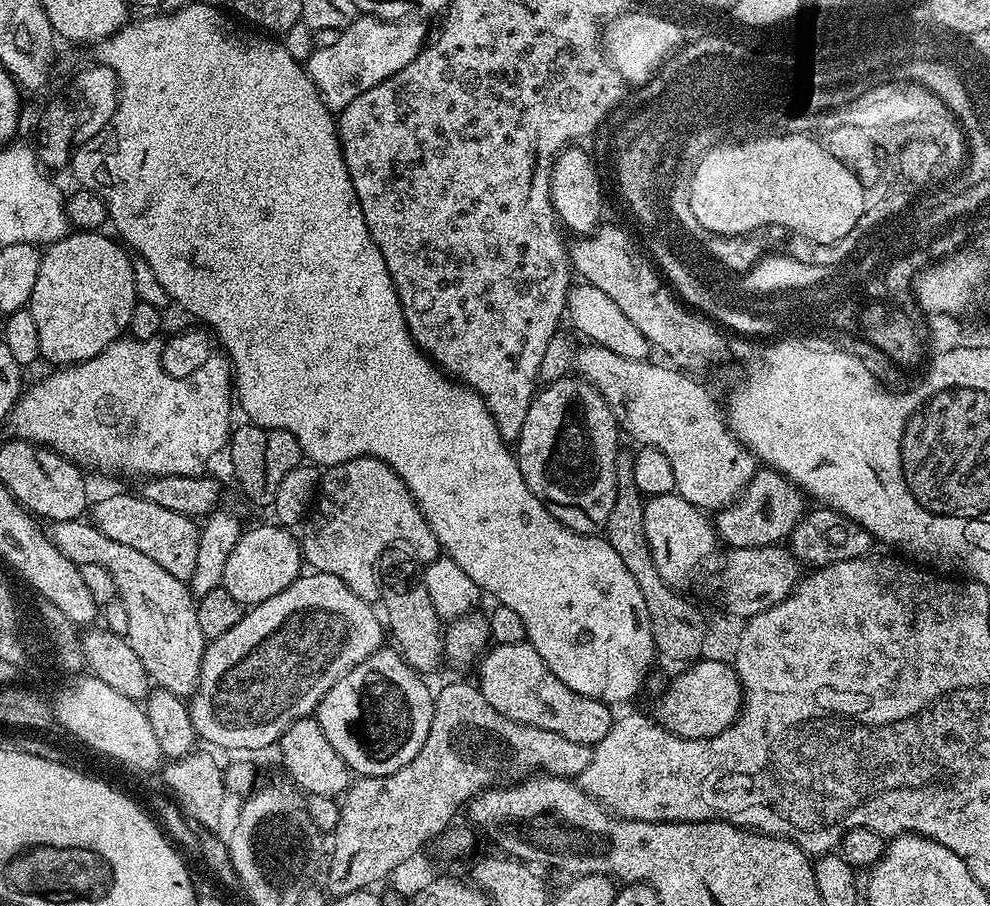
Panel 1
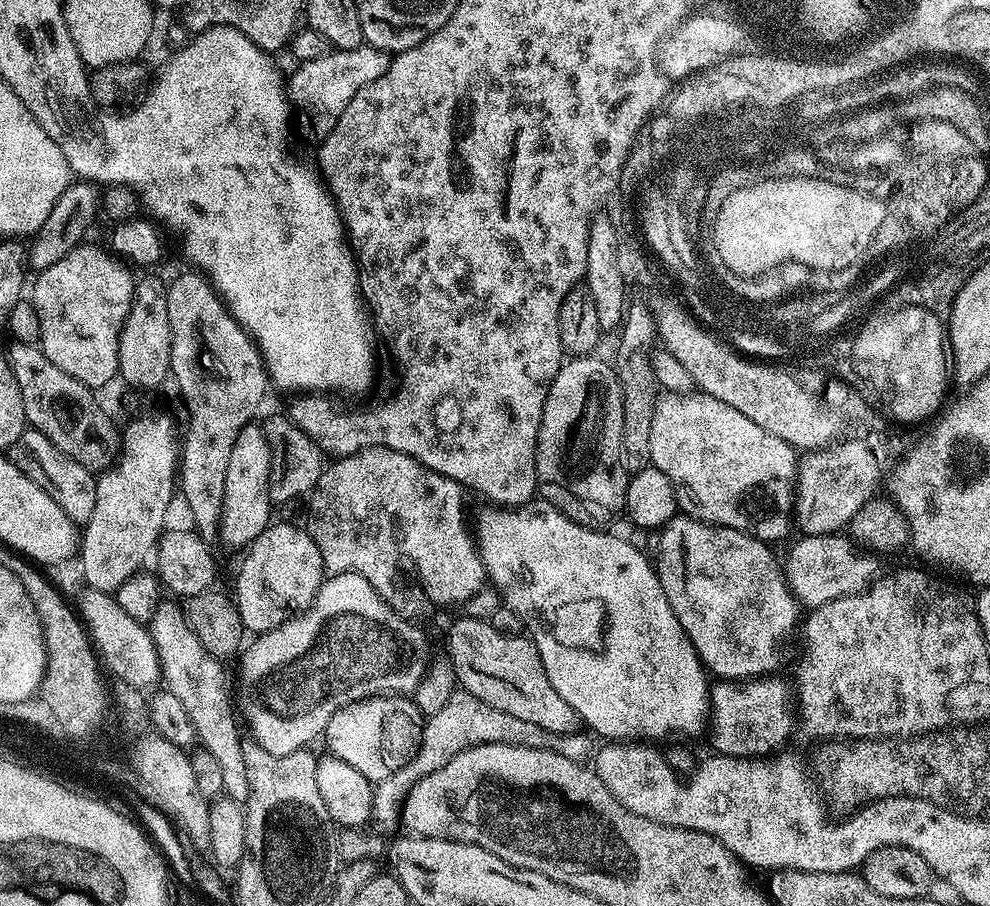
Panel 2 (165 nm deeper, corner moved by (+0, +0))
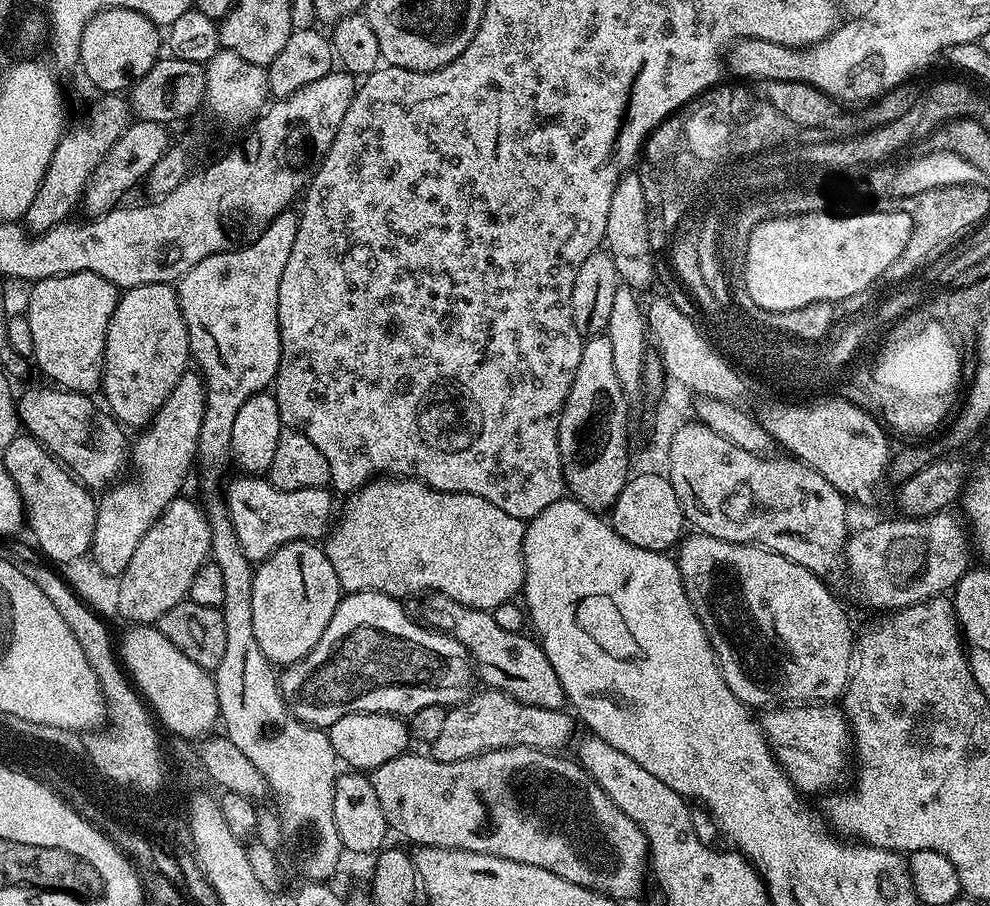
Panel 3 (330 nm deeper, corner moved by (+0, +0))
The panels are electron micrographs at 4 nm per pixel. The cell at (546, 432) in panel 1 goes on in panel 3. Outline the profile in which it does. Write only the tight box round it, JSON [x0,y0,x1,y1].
[558,334,630,510]

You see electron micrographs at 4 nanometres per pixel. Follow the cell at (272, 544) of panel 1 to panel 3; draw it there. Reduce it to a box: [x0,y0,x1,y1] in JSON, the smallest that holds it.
[254,540,342,666]

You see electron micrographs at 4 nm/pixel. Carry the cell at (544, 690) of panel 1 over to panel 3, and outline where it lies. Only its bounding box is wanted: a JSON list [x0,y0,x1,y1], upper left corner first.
[420,592,566,710]

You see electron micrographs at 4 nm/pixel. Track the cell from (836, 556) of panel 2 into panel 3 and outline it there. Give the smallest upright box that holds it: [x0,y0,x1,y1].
[846,511,970,610]

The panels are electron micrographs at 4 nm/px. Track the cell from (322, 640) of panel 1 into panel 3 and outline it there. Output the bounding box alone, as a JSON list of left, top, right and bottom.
[279,592,474,729]

